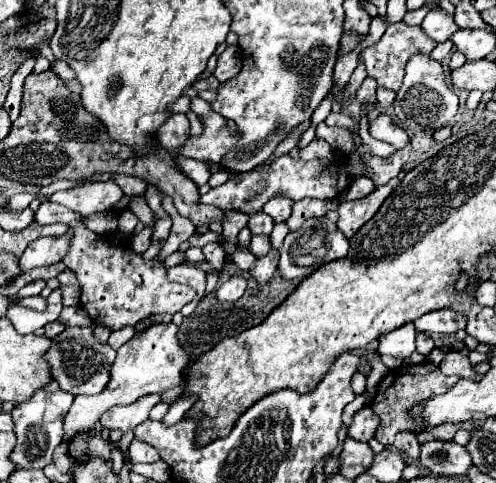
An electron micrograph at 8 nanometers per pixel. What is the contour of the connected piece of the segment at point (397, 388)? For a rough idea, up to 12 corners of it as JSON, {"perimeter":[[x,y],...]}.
{"perimeter":[[432,361],[404,365],[378,383],[376,439],[392,447],[400,431],[420,429],[408,409],[448,393],[460,377]]}

